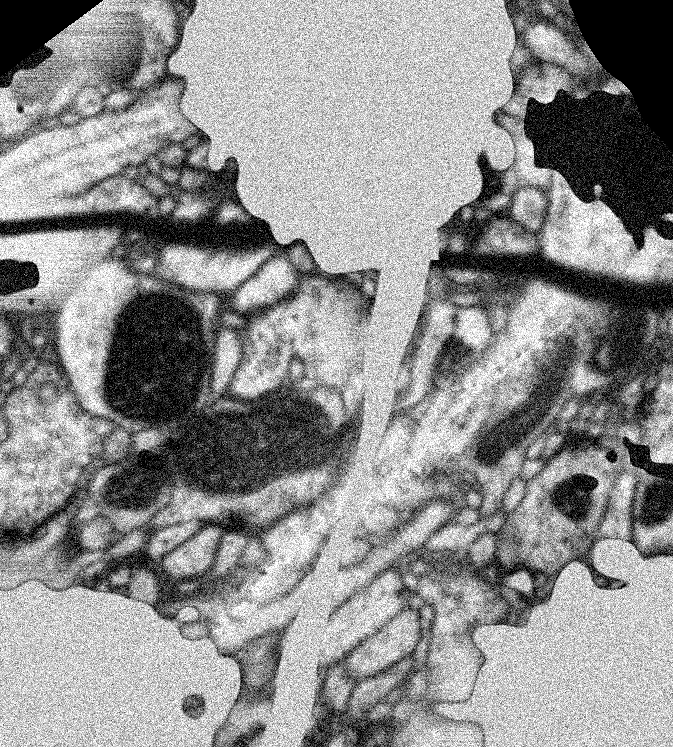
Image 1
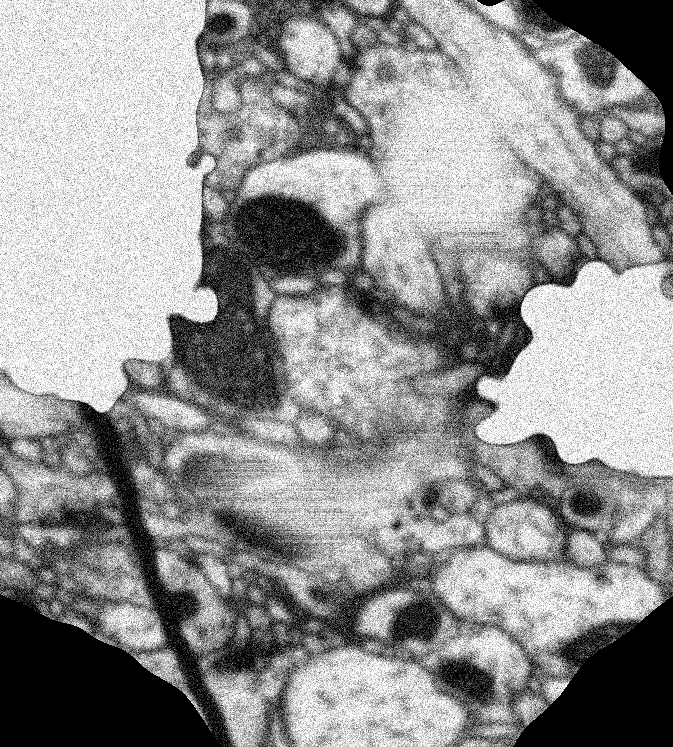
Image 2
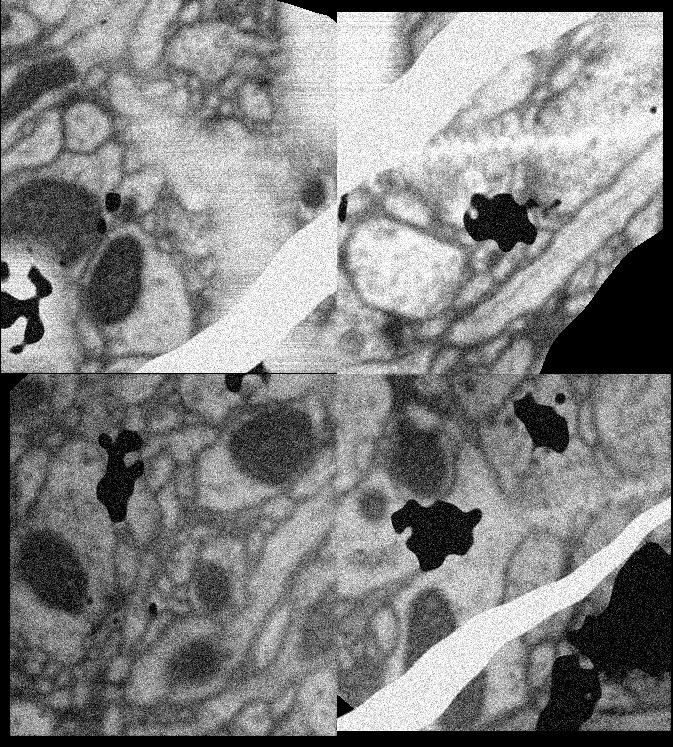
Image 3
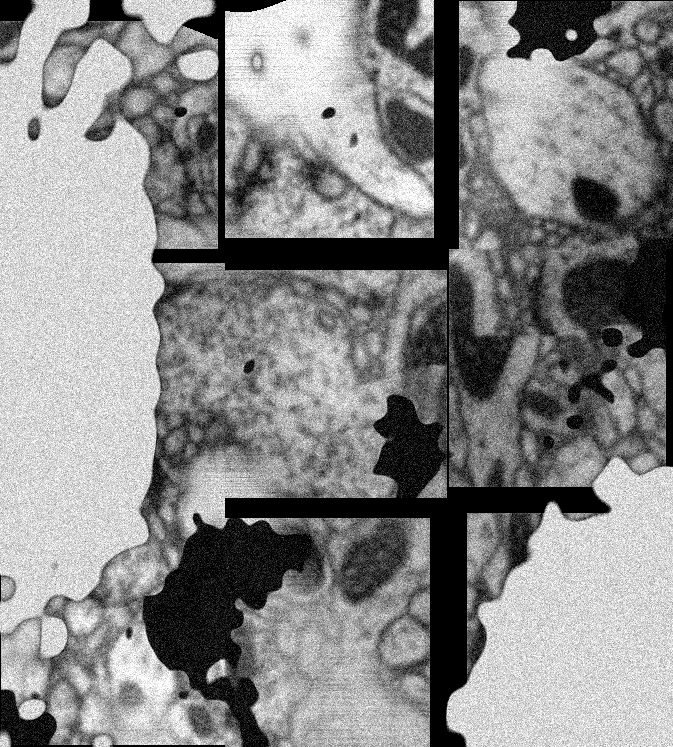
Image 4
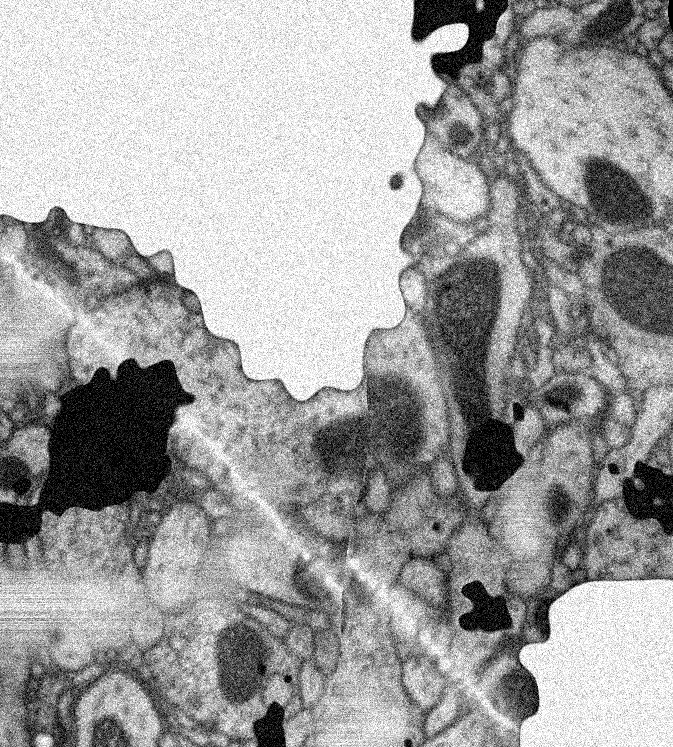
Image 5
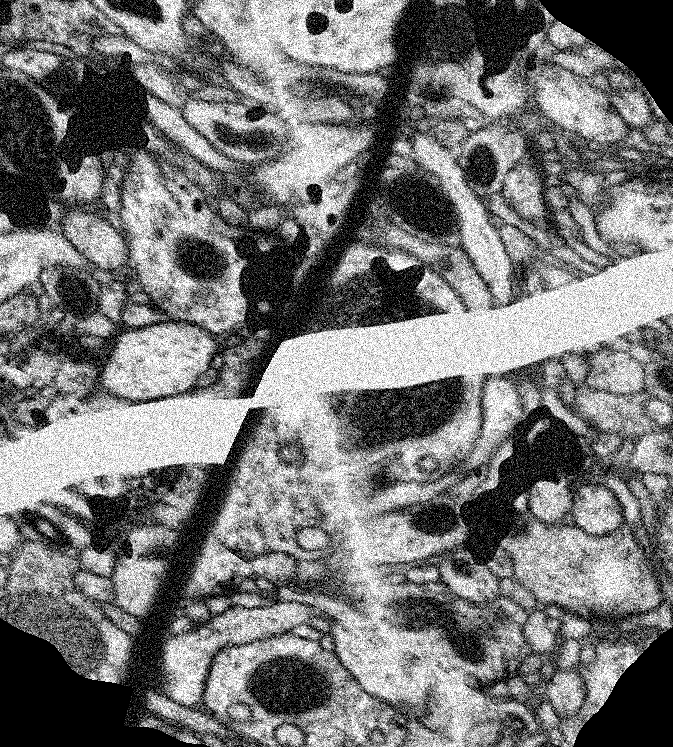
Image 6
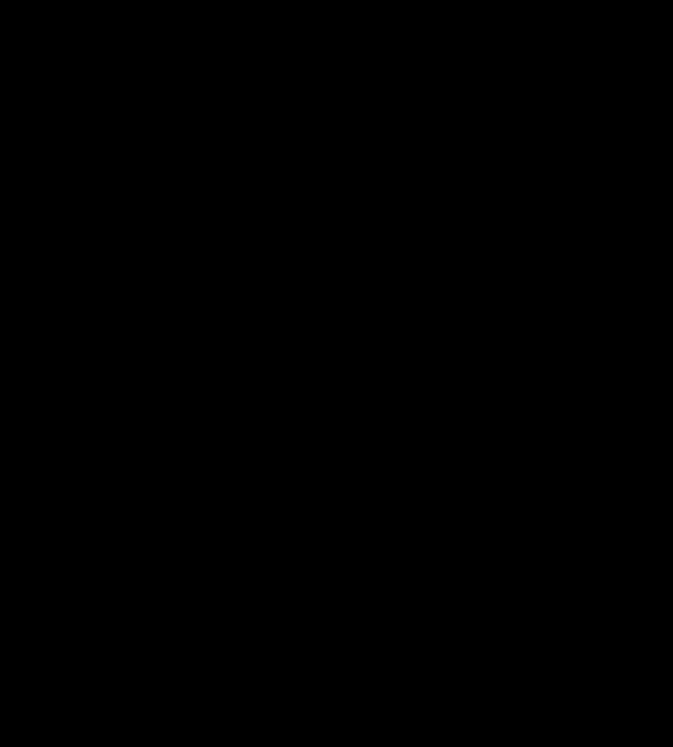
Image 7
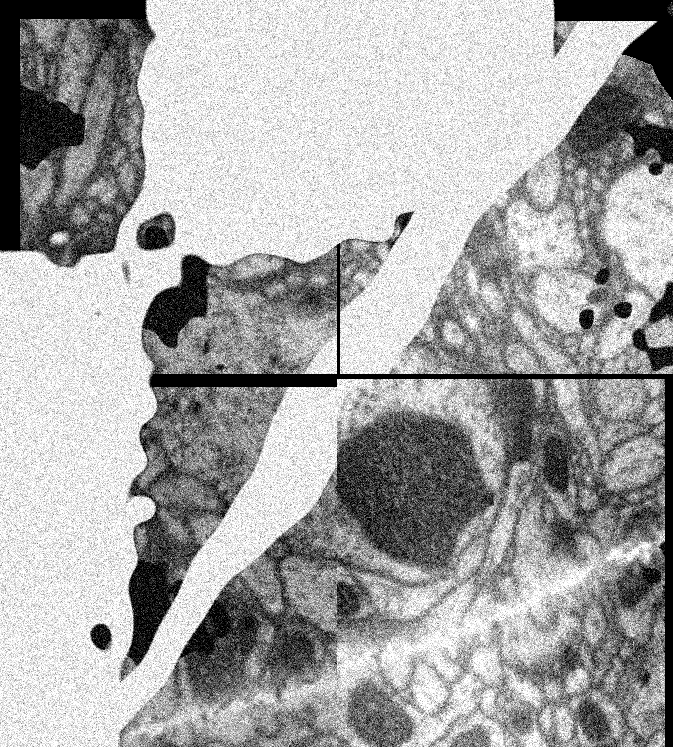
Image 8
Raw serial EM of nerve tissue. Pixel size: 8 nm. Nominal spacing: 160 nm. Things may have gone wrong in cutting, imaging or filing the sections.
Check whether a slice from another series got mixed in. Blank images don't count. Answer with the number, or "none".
none

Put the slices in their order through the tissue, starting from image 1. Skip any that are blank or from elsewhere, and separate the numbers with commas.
1, 2, 3, 4, 5, 6, 8

